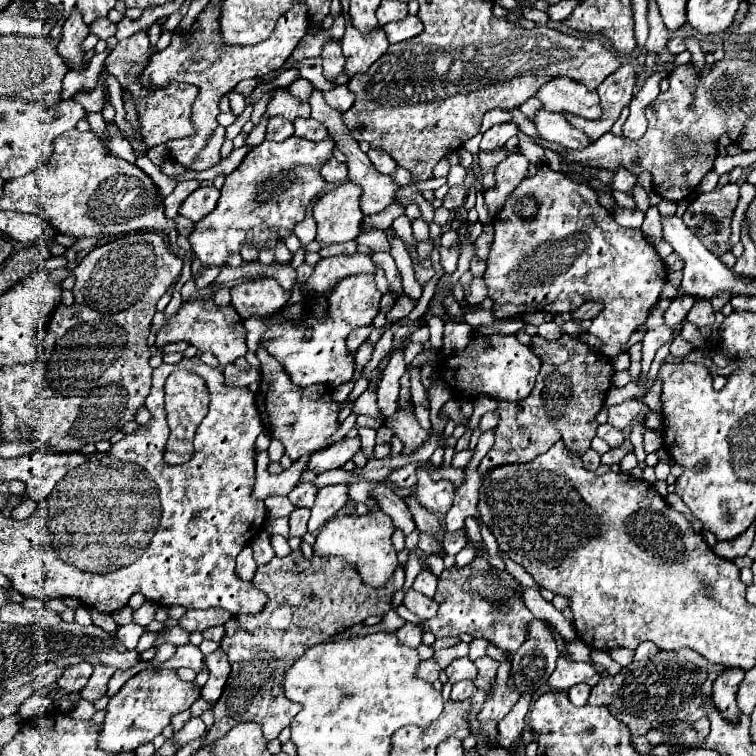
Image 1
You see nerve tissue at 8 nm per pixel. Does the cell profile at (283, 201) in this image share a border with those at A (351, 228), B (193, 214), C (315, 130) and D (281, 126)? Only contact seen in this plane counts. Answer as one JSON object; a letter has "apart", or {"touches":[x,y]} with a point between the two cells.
{"A":{"touches":[320,195]},"B":{"touches":[212,210]},"C":{"touches":[309,139]},"D":{"touches":[279,141]}}

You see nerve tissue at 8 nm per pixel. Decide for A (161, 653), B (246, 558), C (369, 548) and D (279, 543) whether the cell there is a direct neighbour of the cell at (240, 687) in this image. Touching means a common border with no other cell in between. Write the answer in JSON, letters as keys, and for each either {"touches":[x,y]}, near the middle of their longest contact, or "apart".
{"A":"apart","B":{"touches":[254,572]},"C":{"touches":[356,572]},"D":{"touches":[284,556]}}

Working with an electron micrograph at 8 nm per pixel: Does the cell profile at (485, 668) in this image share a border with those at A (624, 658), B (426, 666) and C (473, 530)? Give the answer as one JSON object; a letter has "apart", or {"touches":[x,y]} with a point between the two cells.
{"A":"apart","B":"apart","C":"apart"}

